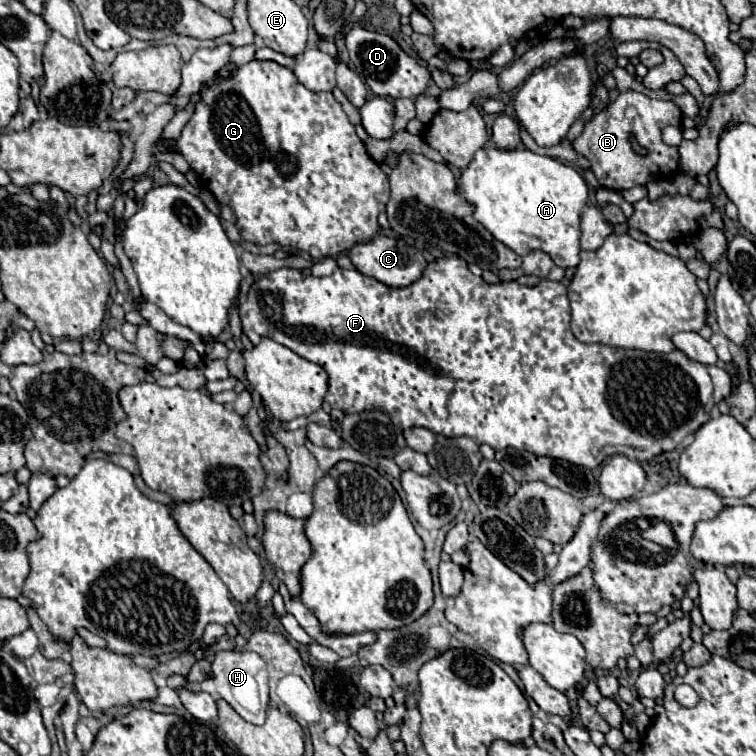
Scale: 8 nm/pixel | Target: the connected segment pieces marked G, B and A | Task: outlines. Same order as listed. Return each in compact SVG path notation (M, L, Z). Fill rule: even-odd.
M252 59L246 65L234 65L228 63L226 67L220 69L218 73L218 83L204 83L202 89L202 97L194 107L194 113L190 117L190 121L184 125L182 135L176 139L176 151L182 155L184 159L190 163L190 167L206 181L206 187L214 193L214 197L228 205L234 215L236 215L236 227L242 235L242 239L258 243L258 245L268 245L268 243L280 243L280 245L290 245L296 247L300 251L310 253L314 259L322 259L322 257L338 257L340 253L346 253L352 245L356 243L364 243L370 241L374 235L380 233L380 225L378 225L378 213L386 211L386 203L388 203L388 195L390 195L390 183L388 177L382 173L380 165L366 153L364 143L358 139L354 125L348 121L348 115L344 113L342 105L334 99L332 93L328 91L320 91L314 93L310 89L306 89L294 75L292 69L276 63L276 61L258 61Z
M624 91L604 111L600 111L596 117L592 117L590 123L586 123L582 135L572 143L572 147L590 161L590 169L594 171L594 175L596 175L596 179L598 179L598 183L602 187L608 187L608 189L614 189L614 191L622 191L622 189L630 189L634 185L646 185L650 173L656 175L656 177L660 177L660 179L666 179L666 177L672 177L674 175L674 171L678 169L678 147L670 147L670 145L666 145L662 141L662 129L666 125L676 125L678 127L680 121L682 121L682 111L672 101L650 99L644 93ZM632 135L636 137L636 141L642 147L648 149L648 155L646 157L638 157L632 151L632 147L630 147L630 137Z
M482 147L476 151L472 163L462 171L456 181L456 191L462 199L474 205L474 219L482 223L500 243L510 247L514 253L522 255L522 251L542 249L546 251L552 261L562 267L576 267L580 263L580 211L588 199L588 185L584 177L558 159L532 153L530 149L498 149L498 147Z

